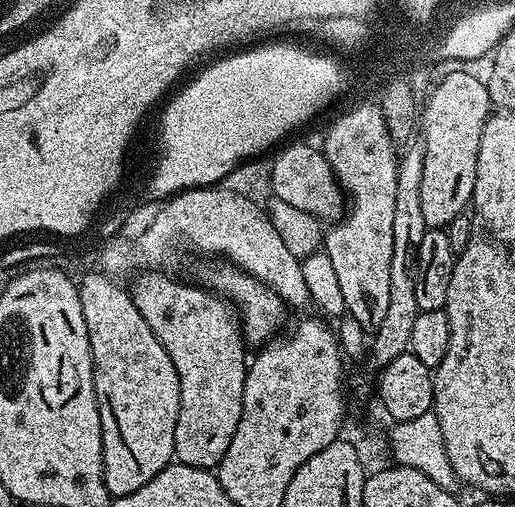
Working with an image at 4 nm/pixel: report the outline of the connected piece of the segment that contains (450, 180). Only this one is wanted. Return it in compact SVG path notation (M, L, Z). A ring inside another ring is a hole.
M454 72L444 77L438 89L431 94L430 101L426 106L424 104L424 119L420 124L420 138L422 134L421 143L424 145L424 179L420 200L427 229L445 229L465 213L462 212L465 208L467 211L471 207L480 134L491 115L492 105L485 83L466 72Z

